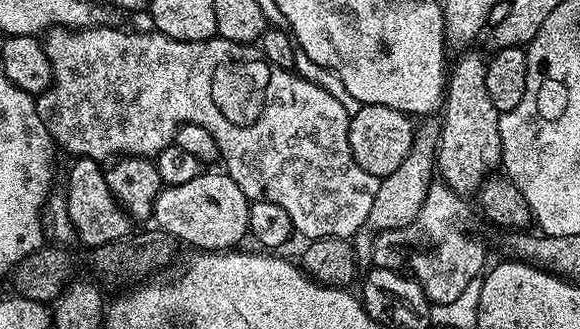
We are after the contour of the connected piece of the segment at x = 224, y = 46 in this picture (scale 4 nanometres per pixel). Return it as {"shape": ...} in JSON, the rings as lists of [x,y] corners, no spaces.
{"shape":[[[93,26],[79,30],[54,28],[43,37],[44,52],[48,55],[48,61],[52,67],[52,84],[45,92],[35,97],[35,102],[38,114],[57,149],[65,148],[70,154],[69,157],[72,158],[85,156],[97,162],[108,162],[121,156],[155,158],[163,148],[167,148],[175,141],[176,132],[181,126],[184,124],[202,126],[210,130],[210,134],[214,134],[214,142],[218,142],[223,171],[236,183],[238,190],[242,190],[242,194],[247,196],[249,201],[265,200],[282,206],[282,210],[290,214],[292,227],[299,235],[301,232],[302,235],[308,236],[309,241],[321,240],[327,236],[352,238],[364,227],[370,214],[370,206],[374,206],[374,194],[378,194],[380,180],[374,174],[362,170],[358,162],[354,162],[354,154],[350,154],[350,134],[348,133],[350,114],[344,109],[344,104],[338,102],[338,98],[334,98],[334,94],[322,90],[314,82],[297,75],[295,71],[274,66],[264,57],[259,47],[251,44],[239,44],[219,38],[202,42],[178,42],[155,30],[119,32],[118,29],[112,27]]]}

